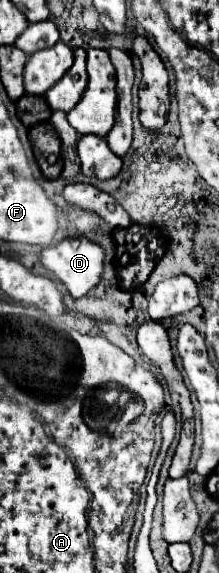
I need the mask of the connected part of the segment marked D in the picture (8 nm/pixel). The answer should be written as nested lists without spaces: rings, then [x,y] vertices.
[[[86,237],[64,239],[62,243],[44,249],[40,263],[66,285],[74,299],[78,299],[100,283],[104,249]]]

